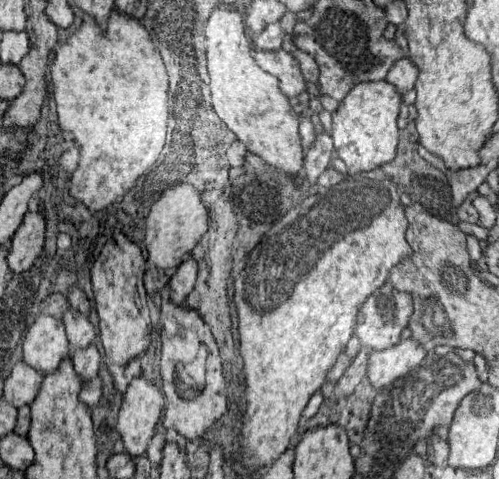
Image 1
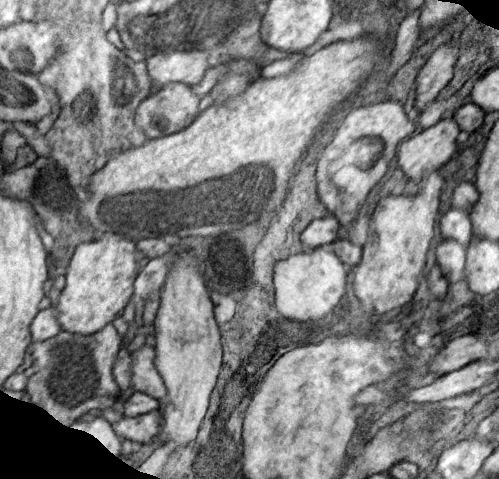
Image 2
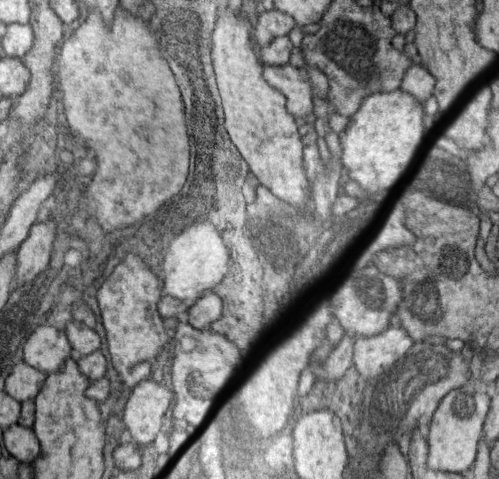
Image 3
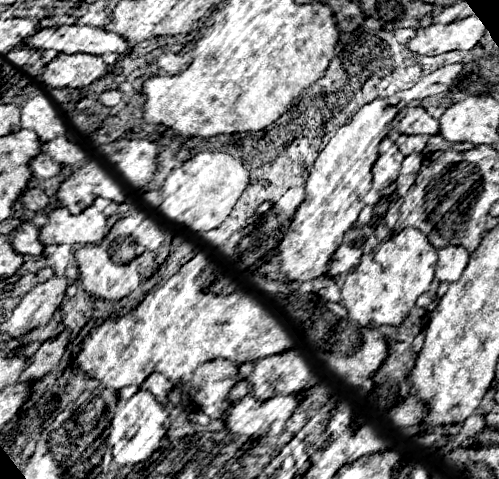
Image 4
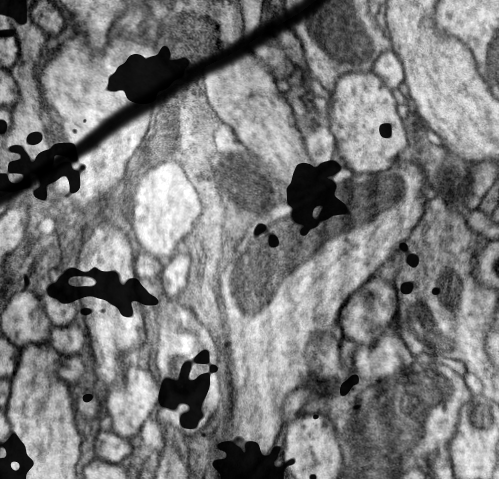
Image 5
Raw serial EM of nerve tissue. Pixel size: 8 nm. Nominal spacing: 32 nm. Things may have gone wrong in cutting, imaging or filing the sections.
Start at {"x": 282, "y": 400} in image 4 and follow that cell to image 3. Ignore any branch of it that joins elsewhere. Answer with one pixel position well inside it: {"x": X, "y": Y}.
{"x": 374, "y": 357}

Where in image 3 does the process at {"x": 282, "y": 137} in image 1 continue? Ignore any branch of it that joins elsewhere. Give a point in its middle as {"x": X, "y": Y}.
{"x": 255, "y": 116}

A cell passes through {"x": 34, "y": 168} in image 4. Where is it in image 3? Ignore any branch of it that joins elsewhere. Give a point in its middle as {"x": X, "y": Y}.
{"x": 100, "y": 389}

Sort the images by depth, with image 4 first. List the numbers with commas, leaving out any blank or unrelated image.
4, 5, 2, 1, 3

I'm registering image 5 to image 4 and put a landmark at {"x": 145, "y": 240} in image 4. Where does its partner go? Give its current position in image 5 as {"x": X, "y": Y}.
{"x": 186, "y": 348}

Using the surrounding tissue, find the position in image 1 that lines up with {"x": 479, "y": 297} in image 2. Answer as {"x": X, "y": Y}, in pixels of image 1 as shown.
{"x": 40, "y": 313}

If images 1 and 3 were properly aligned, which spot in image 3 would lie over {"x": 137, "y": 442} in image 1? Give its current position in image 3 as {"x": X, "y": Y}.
{"x": 145, "y": 430}

